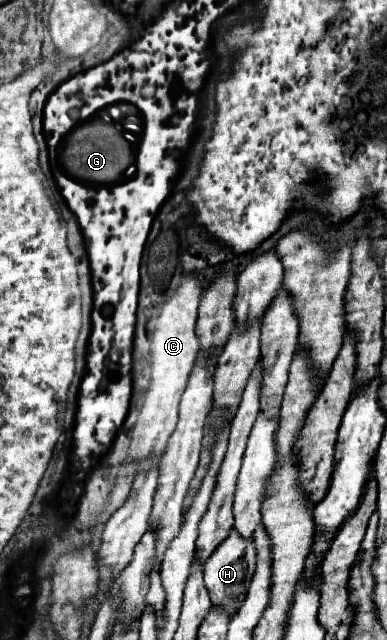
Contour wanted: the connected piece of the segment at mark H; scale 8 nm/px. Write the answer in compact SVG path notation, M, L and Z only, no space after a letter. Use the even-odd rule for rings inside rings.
M231 531L231 535L217 547L217 551L203 565L205 587L211 595L213 607L219 607L219 609L227 611L229 617L233 617L235 611L239 611L239 605L243 605L243 599L247 595L247 587L249 587L249 581L253 577L253 571L255 571L253 539L239 539L239 535L235 535L235 531Z

